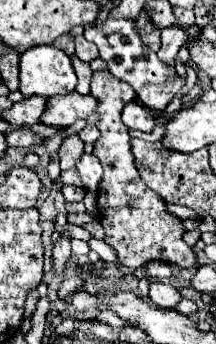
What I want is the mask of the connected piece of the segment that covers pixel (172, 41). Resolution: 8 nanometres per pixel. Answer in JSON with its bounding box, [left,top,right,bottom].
[157,27,187,67]

